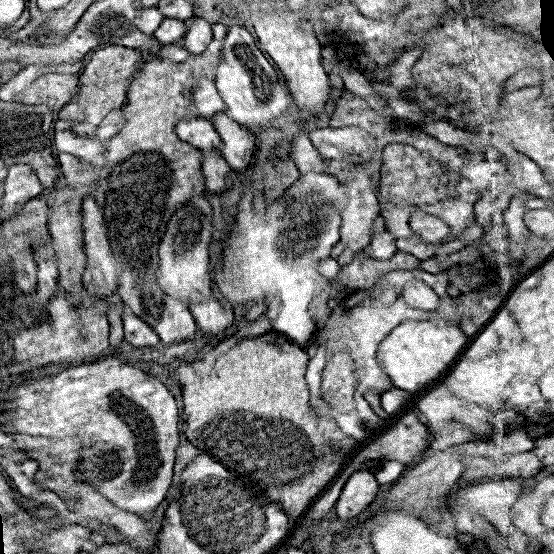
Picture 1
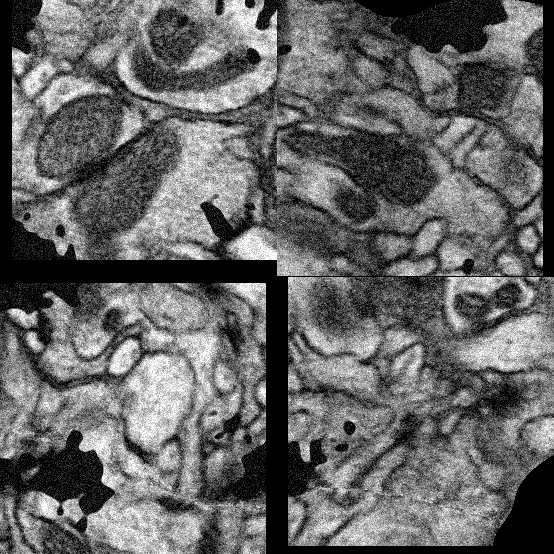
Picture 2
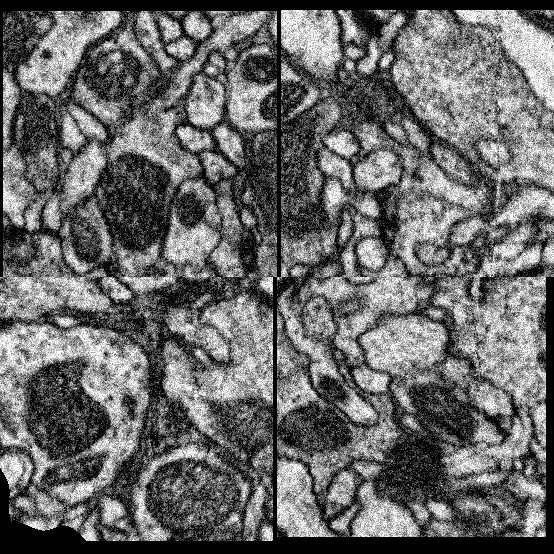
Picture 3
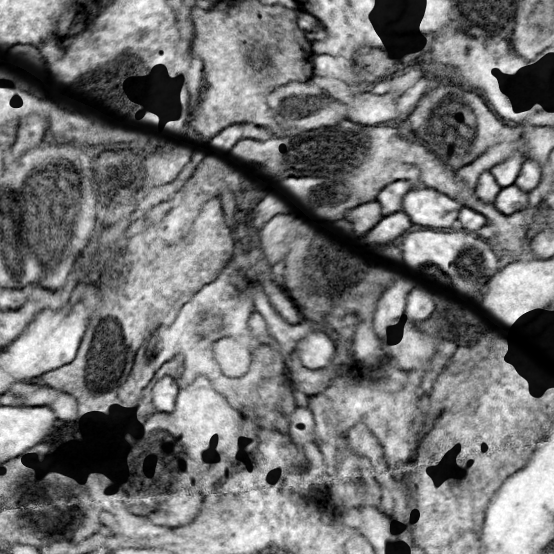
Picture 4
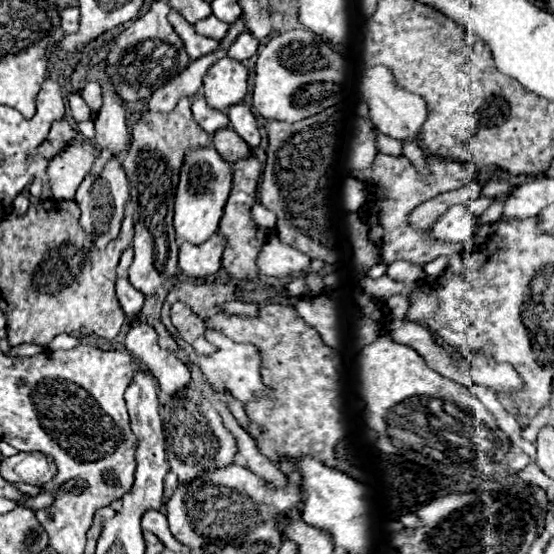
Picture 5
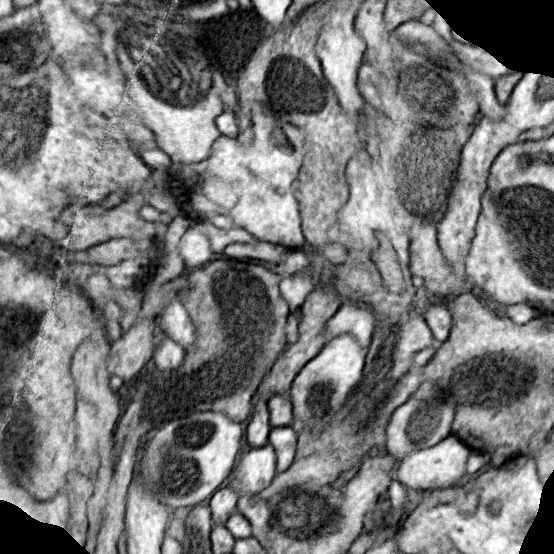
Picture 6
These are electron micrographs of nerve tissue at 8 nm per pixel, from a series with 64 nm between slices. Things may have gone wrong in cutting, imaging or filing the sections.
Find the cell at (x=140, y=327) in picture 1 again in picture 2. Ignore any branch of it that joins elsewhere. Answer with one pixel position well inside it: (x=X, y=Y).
(x=279, y=116)

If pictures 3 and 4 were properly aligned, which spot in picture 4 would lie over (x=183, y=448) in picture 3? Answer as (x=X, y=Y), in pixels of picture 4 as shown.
(x=95, y=188)

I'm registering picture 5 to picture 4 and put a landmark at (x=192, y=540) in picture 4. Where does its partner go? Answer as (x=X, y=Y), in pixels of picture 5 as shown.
(x=522, y=398)

